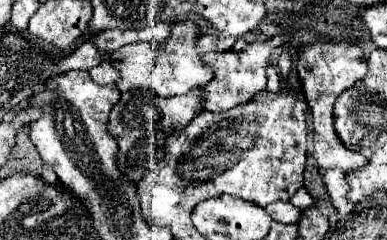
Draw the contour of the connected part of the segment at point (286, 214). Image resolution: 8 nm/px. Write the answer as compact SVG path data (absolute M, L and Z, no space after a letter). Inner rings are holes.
M275 202L265 208L273 220L279 222L293 222L293 204L291 202Z

